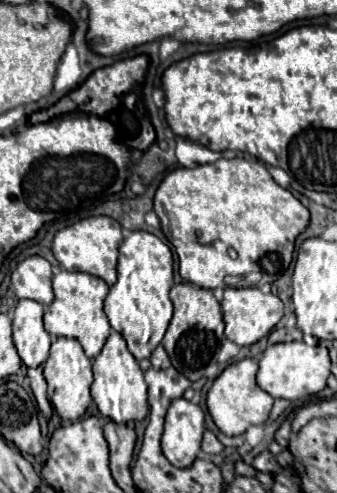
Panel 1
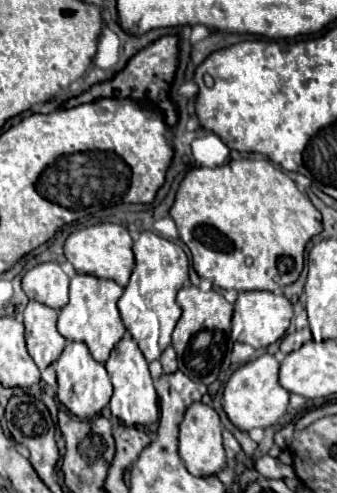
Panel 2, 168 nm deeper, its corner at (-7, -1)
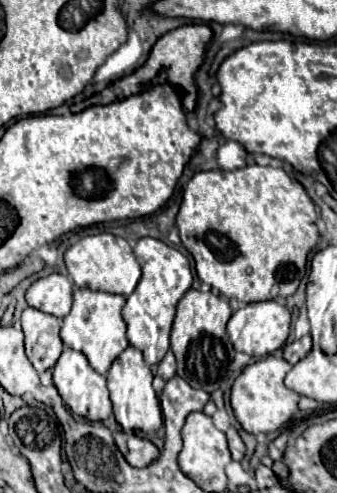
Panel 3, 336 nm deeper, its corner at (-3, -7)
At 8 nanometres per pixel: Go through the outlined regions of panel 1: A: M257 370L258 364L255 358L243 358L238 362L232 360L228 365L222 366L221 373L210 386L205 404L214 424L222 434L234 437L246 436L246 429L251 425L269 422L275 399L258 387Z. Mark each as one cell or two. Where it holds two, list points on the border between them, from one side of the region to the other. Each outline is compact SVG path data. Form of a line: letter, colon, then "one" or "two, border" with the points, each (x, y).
A: one

